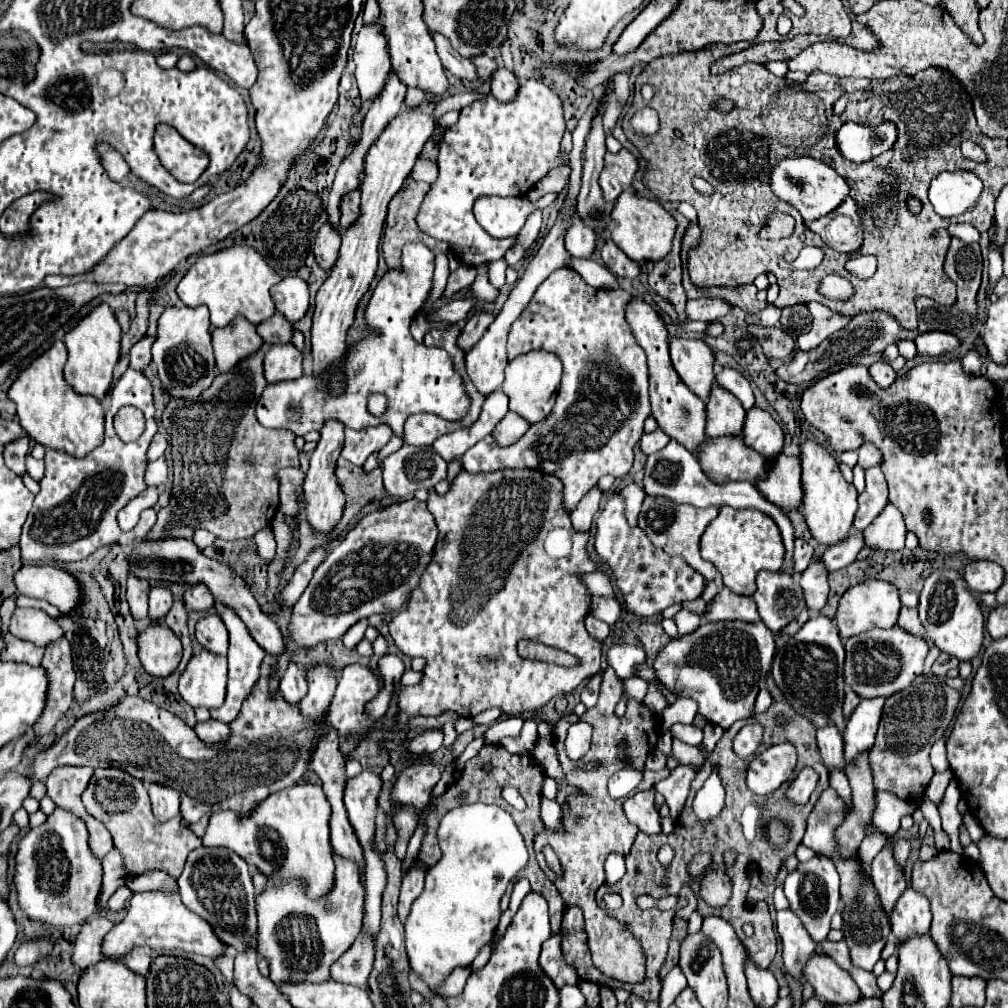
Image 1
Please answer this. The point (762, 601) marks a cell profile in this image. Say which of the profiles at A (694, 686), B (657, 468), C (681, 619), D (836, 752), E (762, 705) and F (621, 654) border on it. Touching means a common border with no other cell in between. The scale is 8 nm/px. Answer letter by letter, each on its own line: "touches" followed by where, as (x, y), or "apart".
A: touches (768, 628)
B: touches (787, 575)
C: apart
D: apart
E: apart
F: apart

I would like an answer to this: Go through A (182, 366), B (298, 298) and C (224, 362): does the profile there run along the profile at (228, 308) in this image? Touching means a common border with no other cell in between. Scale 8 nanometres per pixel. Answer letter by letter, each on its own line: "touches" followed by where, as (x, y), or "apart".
A: touches (199, 305)
B: touches (271, 295)
C: touches (234, 318)

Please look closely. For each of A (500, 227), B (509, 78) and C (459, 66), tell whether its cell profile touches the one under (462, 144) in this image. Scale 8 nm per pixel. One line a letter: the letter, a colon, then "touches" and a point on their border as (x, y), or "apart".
A: touches (480, 224)
B: touches (507, 101)
C: apart

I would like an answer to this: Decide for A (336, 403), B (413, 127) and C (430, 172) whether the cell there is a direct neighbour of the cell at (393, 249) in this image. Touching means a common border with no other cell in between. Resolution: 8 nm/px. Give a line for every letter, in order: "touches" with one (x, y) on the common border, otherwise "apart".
A: touches (407, 243)
B: touches (387, 210)
C: touches (419, 180)

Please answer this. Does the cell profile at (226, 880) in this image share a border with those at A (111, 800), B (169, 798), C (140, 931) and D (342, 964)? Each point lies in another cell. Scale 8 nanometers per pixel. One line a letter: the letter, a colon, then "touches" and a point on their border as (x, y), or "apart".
A: touches (186, 858)
B: apart
C: touches (204, 919)
D: apart

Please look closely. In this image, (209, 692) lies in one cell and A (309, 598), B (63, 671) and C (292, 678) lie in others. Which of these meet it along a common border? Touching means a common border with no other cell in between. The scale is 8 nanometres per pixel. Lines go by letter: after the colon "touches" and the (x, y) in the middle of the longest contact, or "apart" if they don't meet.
A: apart
B: apart
C: apart

